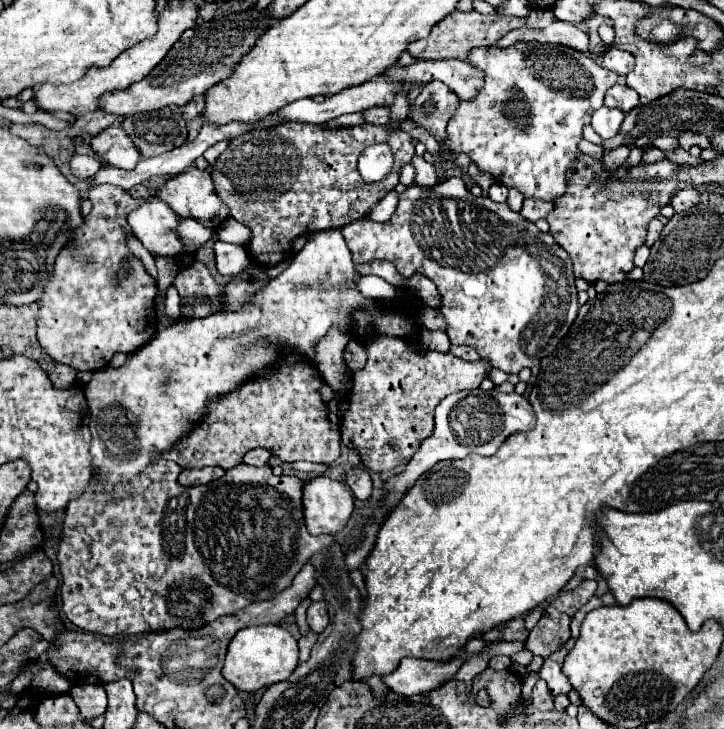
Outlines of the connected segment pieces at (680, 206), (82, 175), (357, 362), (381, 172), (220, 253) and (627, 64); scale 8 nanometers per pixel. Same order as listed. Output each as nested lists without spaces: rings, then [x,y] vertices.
[[[688,187],[688,189],[682,189],[674,195],[672,199],[672,207],[676,213],[686,213],[690,211],[694,205],[698,205],[700,201],[700,193],[694,189],[694,187]]]
[[[74,155],[70,161],[70,171],[78,179],[90,179],[98,173],[98,169],[100,169],[100,161],[90,155]]]
[[[352,339],[348,349],[346,349],[346,353],[344,353],[344,359],[346,359],[346,365],[348,365],[350,371],[358,371],[360,367],[364,367],[364,363],[368,361],[364,345],[358,343],[356,339]]]
[[[384,143],[370,145],[358,159],[358,171],[366,183],[376,183],[384,179],[392,169],[392,153]]]
[[[216,241],[214,253],[216,253],[216,269],[220,275],[236,277],[250,265],[250,255],[244,251],[242,245],[230,245],[230,243]]]
[[[610,47],[610,51],[604,55],[602,59],[602,67],[604,69],[610,69],[610,71],[616,71],[618,75],[628,75],[634,67],[634,55],[618,49],[618,47]]]

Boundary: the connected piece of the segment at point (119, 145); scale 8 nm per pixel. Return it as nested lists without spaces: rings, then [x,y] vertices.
[[[112,125],[106,131],[98,133],[92,143],[92,151],[98,153],[108,165],[130,171],[140,159],[140,151],[132,145],[130,137],[122,131],[120,125]]]

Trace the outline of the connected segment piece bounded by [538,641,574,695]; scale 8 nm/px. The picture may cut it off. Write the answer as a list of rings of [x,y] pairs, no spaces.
[[[572,641],[570,643],[566,643],[562,649],[558,649],[556,653],[552,653],[550,657],[546,657],[544,659],[544,665],[542,665],[542,669],[540,669],[540,679],[544,679],[546,683],[548,683],[548,689],[550,689],[550,693],[552,695],[560,695],[560,693],[564,693],[564,695],[568,695],[568,691],[572,689],[572,685],[570,685],[570,681],[564,677],[564,673],[562,673],[562,663],[564,663],[564,659],[566,659],[566,655],[568,655],[568,651],[572,649]]]

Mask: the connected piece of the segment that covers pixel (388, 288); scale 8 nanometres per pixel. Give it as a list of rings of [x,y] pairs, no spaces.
[[[356,277],[356,289],[370,299],[394,299],[398,295],[396,287],[380,277]]]

